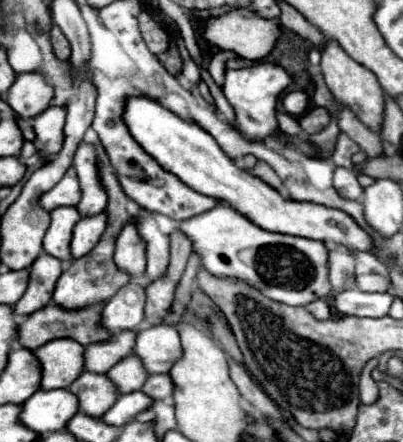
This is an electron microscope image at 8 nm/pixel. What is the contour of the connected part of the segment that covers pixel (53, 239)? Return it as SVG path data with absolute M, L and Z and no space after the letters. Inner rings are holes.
M57 207L51 211L51 225L45 233L43 239L43 249L61 259L61 261L71 261L71 233L75 223L79 221L79 211L77 207Z

